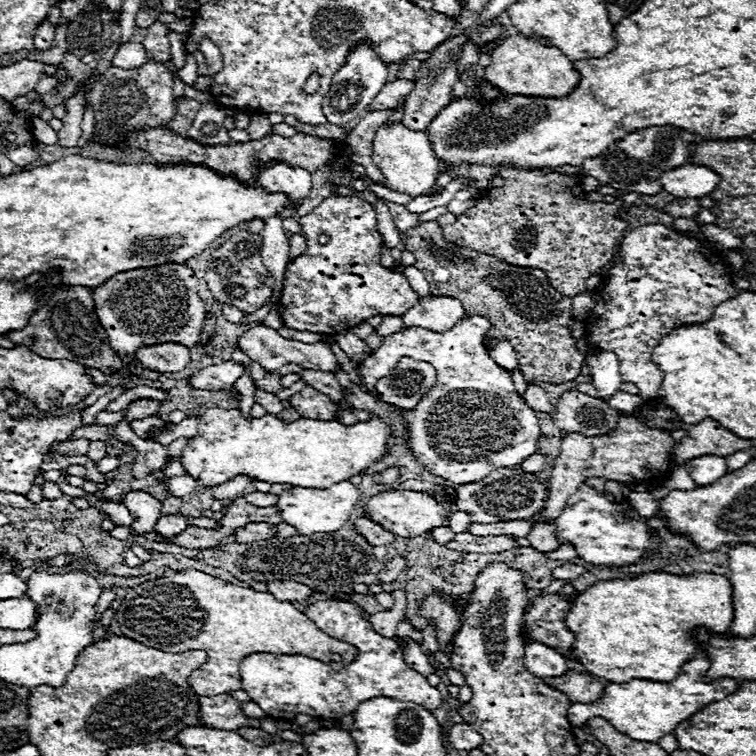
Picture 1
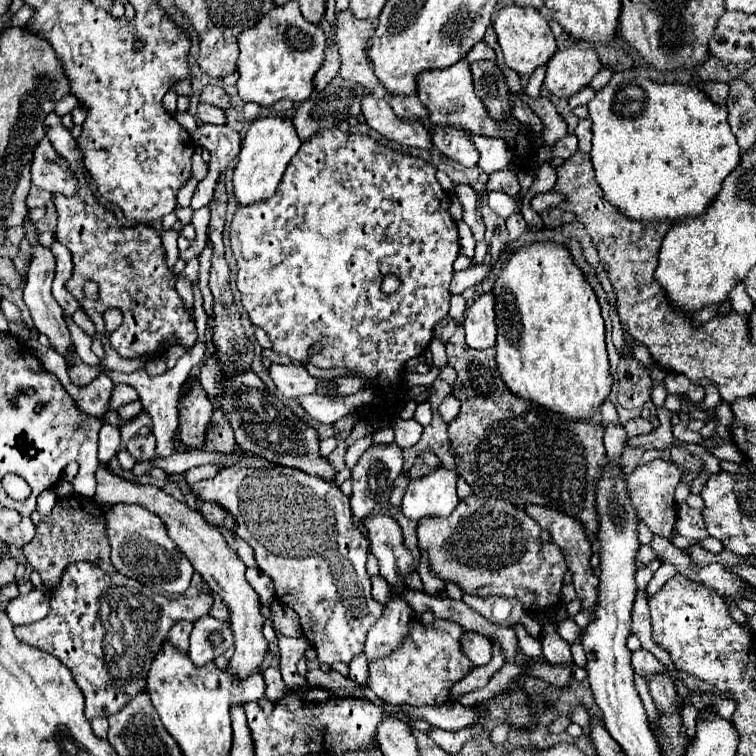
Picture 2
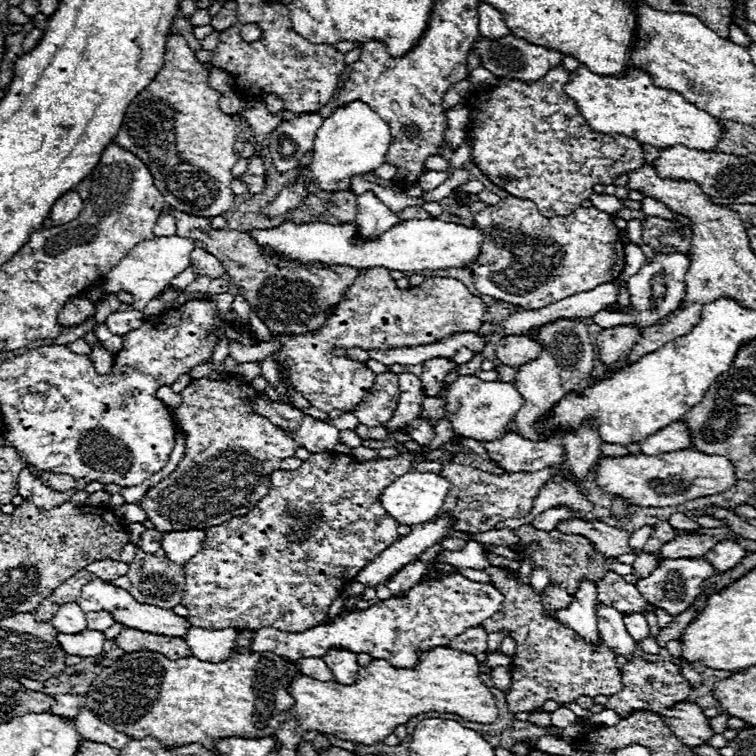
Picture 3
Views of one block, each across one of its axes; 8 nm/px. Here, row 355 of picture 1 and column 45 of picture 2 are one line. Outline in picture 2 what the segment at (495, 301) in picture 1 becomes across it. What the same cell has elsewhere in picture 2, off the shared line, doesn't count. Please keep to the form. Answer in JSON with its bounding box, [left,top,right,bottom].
[22,494,114,588]

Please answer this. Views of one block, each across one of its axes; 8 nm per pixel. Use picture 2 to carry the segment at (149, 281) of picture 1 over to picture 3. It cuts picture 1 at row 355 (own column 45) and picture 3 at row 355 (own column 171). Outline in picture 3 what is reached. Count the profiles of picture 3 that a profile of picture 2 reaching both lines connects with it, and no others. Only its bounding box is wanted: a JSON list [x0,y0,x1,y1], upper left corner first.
[272,268,486,412]

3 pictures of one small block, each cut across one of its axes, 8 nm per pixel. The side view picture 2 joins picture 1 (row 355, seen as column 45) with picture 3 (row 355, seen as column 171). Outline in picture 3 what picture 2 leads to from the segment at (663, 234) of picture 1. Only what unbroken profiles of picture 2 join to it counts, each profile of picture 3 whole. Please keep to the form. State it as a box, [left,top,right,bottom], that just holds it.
[596,324,640,366]

